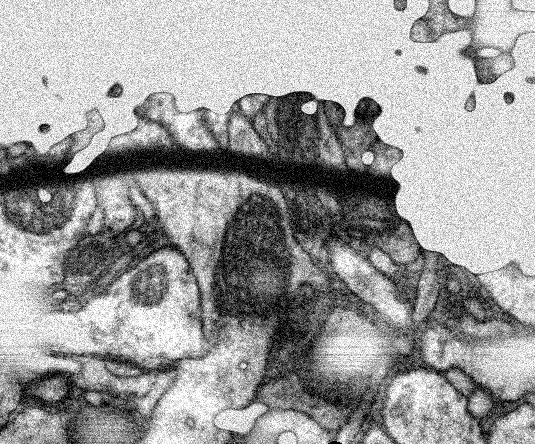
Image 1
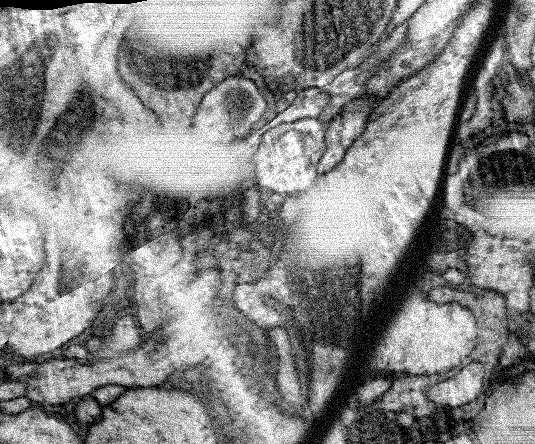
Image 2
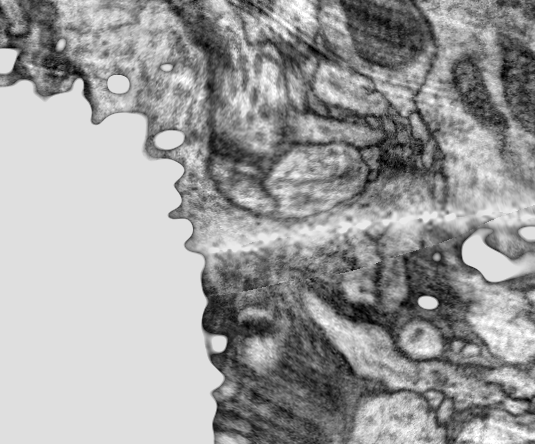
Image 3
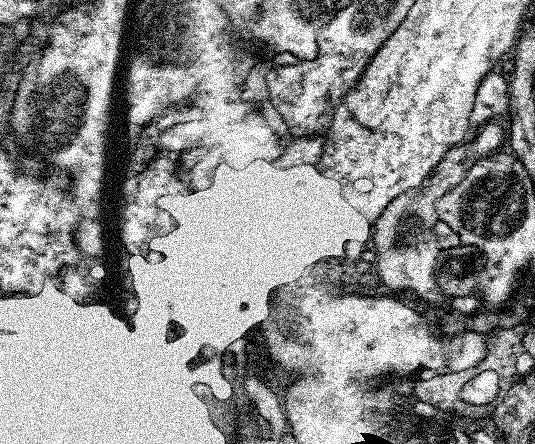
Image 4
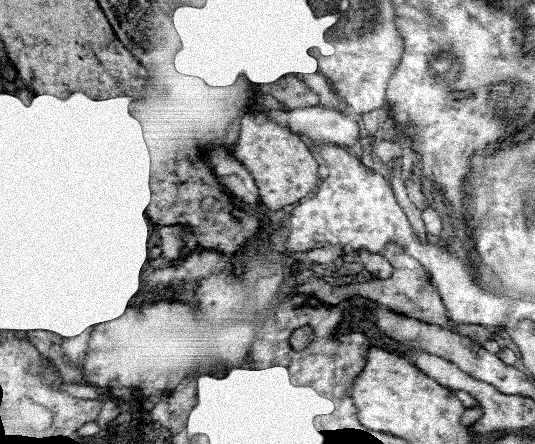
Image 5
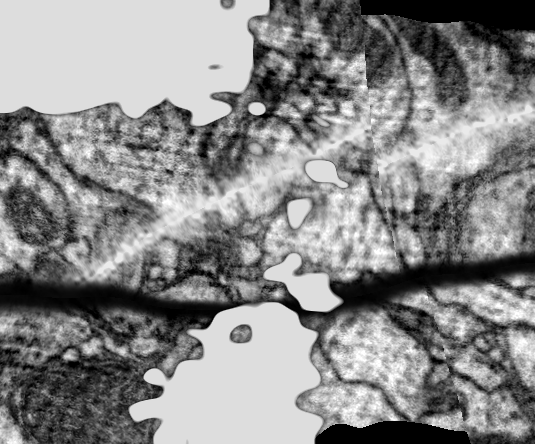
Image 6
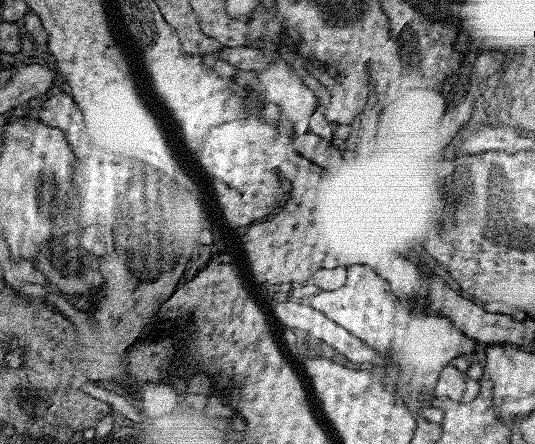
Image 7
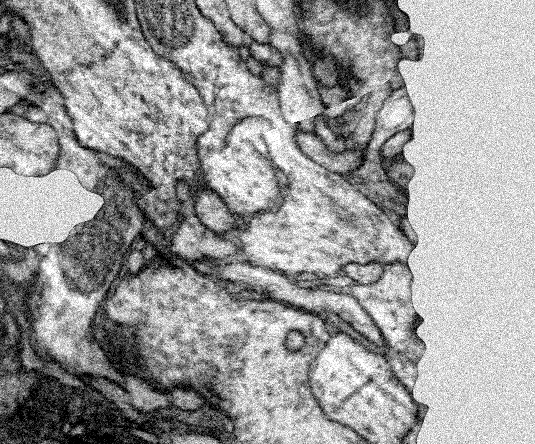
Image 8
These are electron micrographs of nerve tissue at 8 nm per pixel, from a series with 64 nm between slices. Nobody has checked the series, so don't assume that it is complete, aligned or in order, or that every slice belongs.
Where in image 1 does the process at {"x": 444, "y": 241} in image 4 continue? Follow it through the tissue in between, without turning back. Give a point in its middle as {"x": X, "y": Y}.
{"x": 94, "y": 224}

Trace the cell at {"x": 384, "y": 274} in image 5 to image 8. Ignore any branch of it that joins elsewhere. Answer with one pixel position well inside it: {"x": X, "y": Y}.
{"x": 362, "y": 273}

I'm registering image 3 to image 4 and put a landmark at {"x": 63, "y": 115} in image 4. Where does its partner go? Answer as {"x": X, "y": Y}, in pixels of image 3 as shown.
{"x": 526, "y": 92}

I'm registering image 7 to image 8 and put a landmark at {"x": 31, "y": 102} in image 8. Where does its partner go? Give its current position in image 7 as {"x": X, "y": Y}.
{"x": 37, "y": 99}

